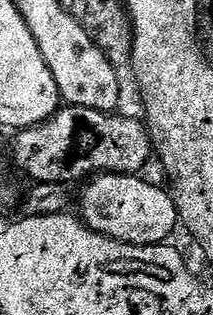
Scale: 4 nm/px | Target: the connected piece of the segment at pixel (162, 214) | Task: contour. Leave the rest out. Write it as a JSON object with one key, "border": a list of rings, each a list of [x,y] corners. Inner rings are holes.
{"border":[[[101,172],[90,177],[84,186],[80,217],[95,232],[106,234],[116,242],[132,246],[160,246],[170,241],[173,229],[178,229],[177,205],[173,202],[172,193],[144,182],[141,176]]]}

